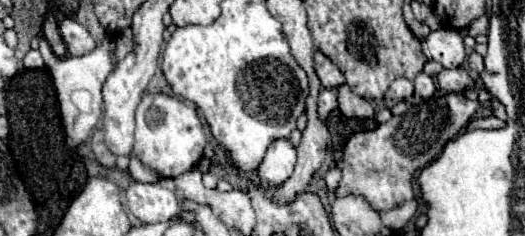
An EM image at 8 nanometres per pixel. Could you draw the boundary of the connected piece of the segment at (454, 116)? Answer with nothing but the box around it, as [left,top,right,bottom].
[337,94,479,210]

